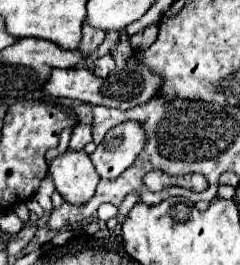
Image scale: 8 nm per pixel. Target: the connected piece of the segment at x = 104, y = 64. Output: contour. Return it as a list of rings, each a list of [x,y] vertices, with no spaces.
[[[110,54],[98,58],[98,60],[94,62],[94,70],[92,70],[92,72],[94,72],[96,76],[100,76],[100,78],[106,78],[108,74],[114,72],[114,58],[112,58]]]

